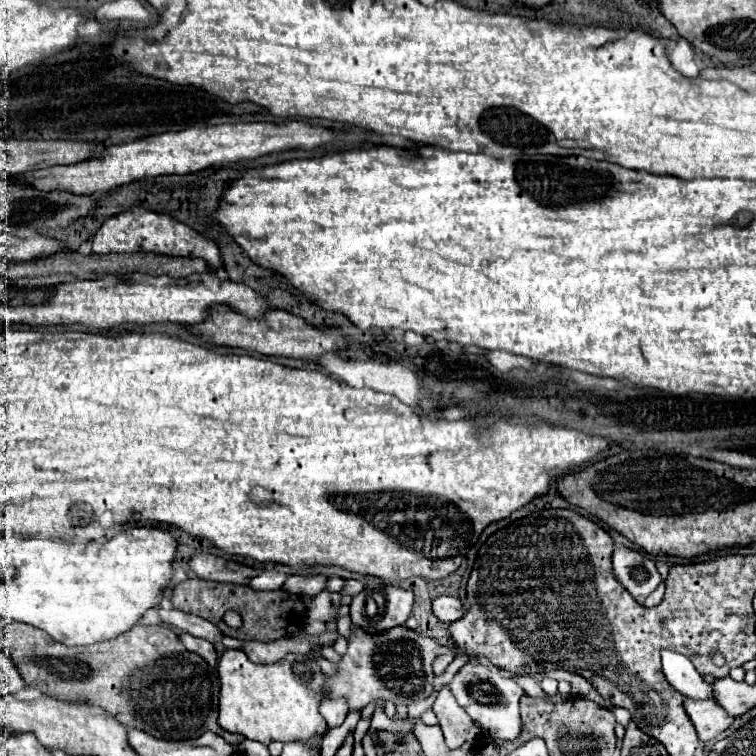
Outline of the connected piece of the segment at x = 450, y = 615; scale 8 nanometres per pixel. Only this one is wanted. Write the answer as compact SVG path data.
M453 596L435 598L433 600L433 612L439 618L439 622L443 622L443 624L451 624L451 622L459 620L465 614L461 600L453 598Z

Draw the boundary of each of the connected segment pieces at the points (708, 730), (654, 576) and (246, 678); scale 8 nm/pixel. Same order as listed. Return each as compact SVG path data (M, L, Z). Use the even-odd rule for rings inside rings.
M685 698L685 710L687 710L697 734L699 734L699 740L703 740L703 742L719 736L735 720L715 700Z
M625 546L613 552L613 572L637 602L643 602L663 582L651 558Z
M225 650L219 660L219 678L223 684L219 696L221 728L265 746L273 740L301 742L321 752L321 740L329 730L319 714L319 704L325 700L321 696L325 674L313 658L295 654L295 658L285 658L275 664L253 664L243 650Z

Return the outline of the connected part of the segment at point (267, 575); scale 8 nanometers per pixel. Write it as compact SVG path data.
M271 570L271 572L261 572L257 578L251 580L251 584L257 590L277 590L277 588L281 588L285 584L287 578L289 578L289 574Z

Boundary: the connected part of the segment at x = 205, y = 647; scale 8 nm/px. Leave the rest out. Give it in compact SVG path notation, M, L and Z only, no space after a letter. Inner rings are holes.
M183 632L179 638L181 638L181 642L185 644L185 648L187 648L189 652L195 652L195 654L203 656L213 668L217 668L217 660L219 660L219 656L217 656L217 652L215 652L215 648L213 648L211 642L203 640L203 638L195 638L195 636L185 634L185 632Z

